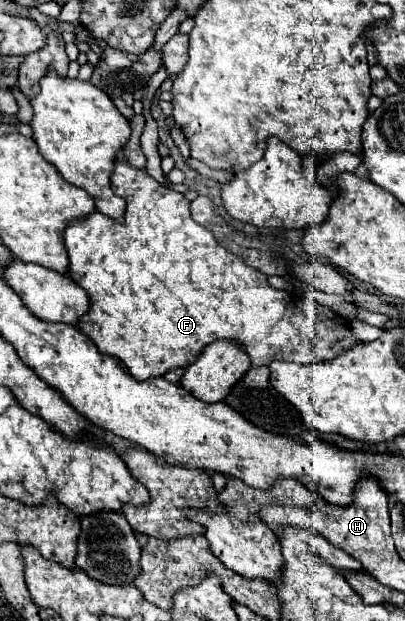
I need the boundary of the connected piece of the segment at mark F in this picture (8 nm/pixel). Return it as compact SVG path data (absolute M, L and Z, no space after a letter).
M116 160L114 162L114 172L110 176L110 184L112 184L112 190L116 196L124 198L126 200L126 214L124 214L124 222L118 224L114 220L108 220L108 216L102 216L100 212L92 212L90 216L82 218L82 220L72 220L66 230L64 230L64 246L68 250L68 258L70 258L70 264L68 264L68 276L88 292L88 298L90 298L90 308L86 314L80 316L78 320L78 328L90 338L94 340L94 344L98 346L98 350L102 354L110 354L110 356L116 356L124 362L124 366L128 368L128 372L136 378L136 380L148 380L148 378L154 378L158 374L164 374L168 370L174 370L174 368L184 368L188 366L196 354L210 342L216 342L216 340L236 340L240 342L248 356L252 358L252 366L268 366L272 360L288 360L288 362L296 362L296 364L310 364L310 362L316 362L316 360L330 360L334 358L336 354L340 354L342 350L348 350L350 346L358 344L360 340L356 340L348 328L348 324L344 324L342 318L335 318L337 314L330 308L322 308L318 306L314 300L308 300L308 306L304 302L300 302L298 298L298 310L296 310L296 302L292 302L292 294L286 292L286 290L276 290L272 286L268 286L268 280L266 280L266 274L262 274L260 270L252 268L246 264L244 258L228 252L222 244L218 244L218 240L214 238L214 234L196 224L190 216L190 202L186 200L184 194L176 192L176 190L170 190L166 186L162 186L160 182L156 182L146 170L140 170L140 168L134 168L132 164L124 162L124 160Z

